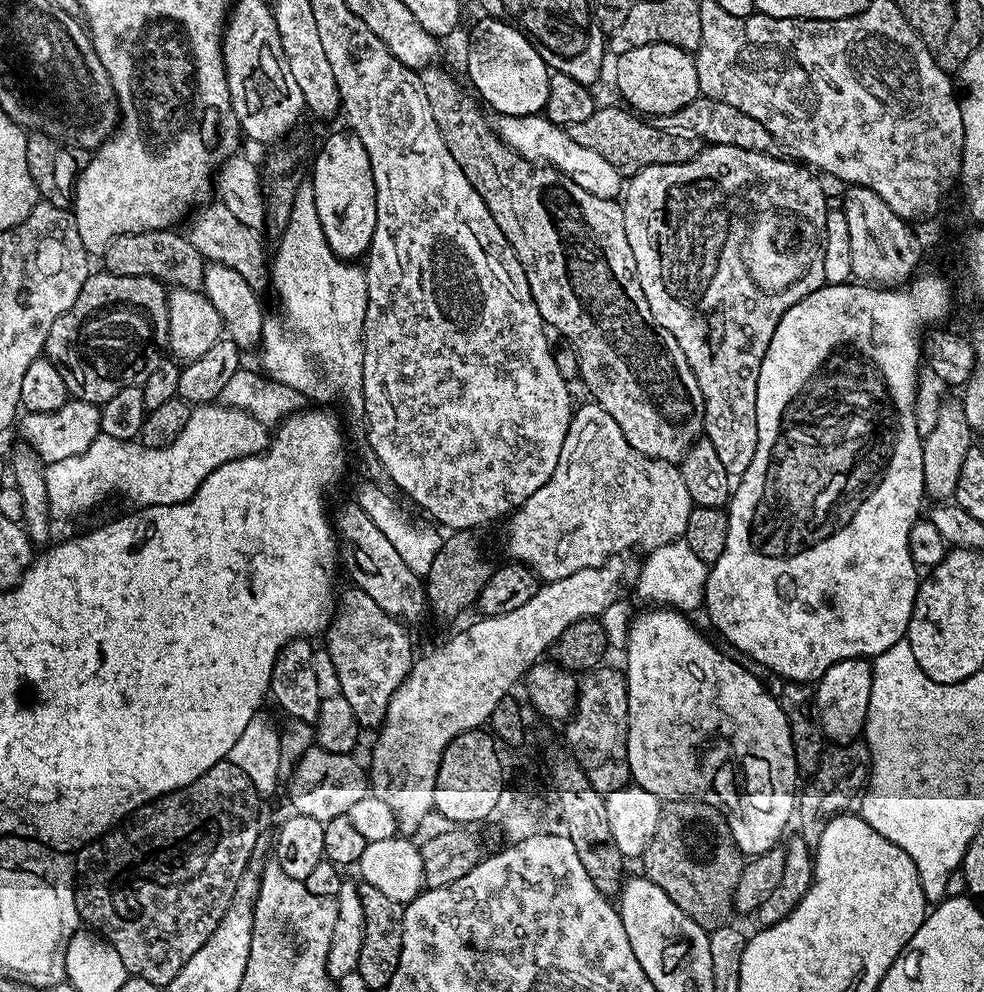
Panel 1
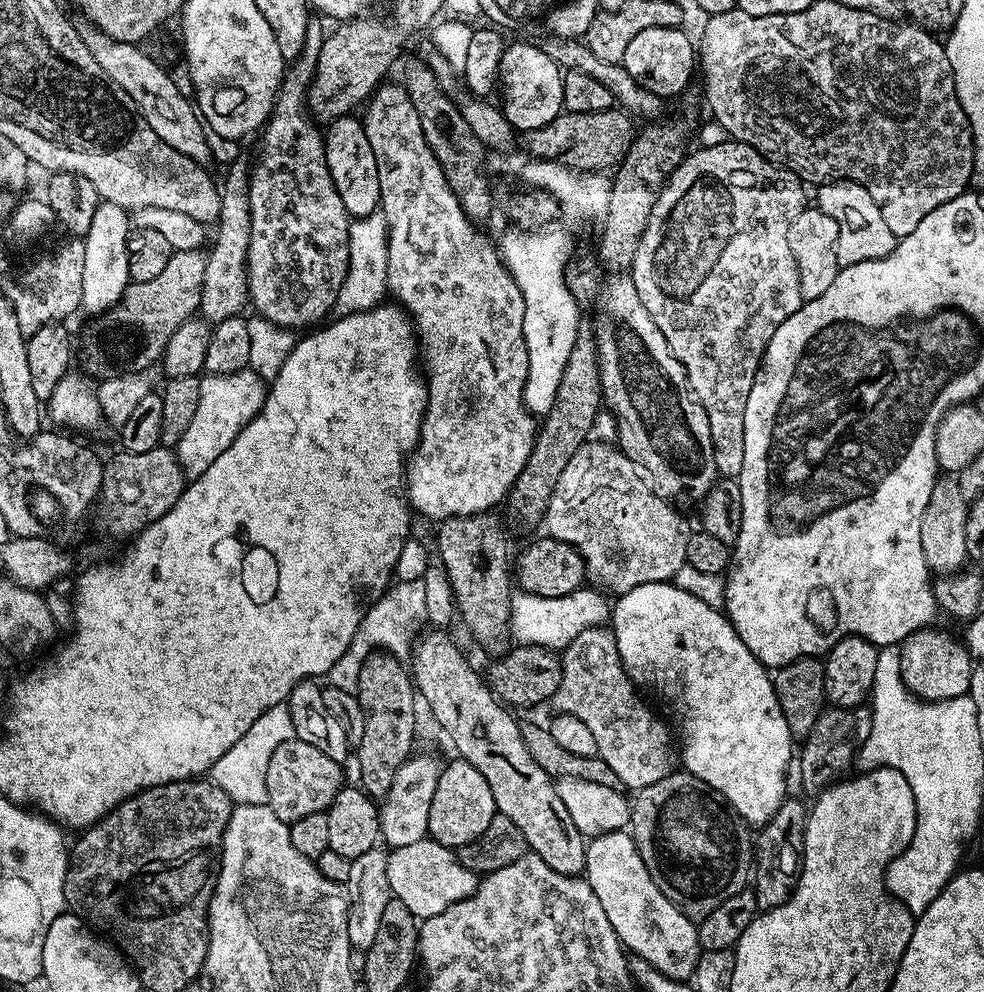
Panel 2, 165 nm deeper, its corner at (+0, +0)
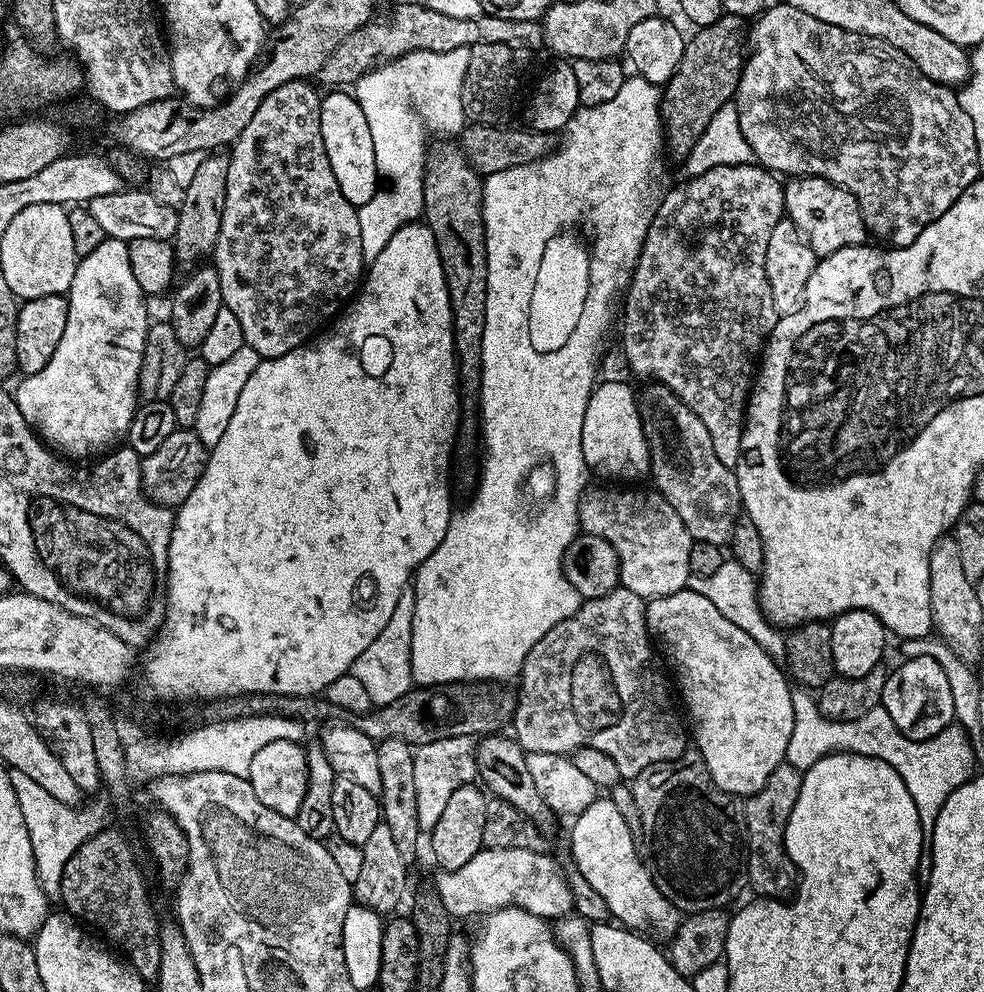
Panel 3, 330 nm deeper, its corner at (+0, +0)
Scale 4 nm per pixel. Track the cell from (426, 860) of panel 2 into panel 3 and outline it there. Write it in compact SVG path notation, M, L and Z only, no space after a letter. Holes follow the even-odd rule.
M481 848L457 871L438 872L434 887L453 919L488 915L498 909L518 907L547 920L557 920L573 911L573 894L567 875L549 853L504 848Z

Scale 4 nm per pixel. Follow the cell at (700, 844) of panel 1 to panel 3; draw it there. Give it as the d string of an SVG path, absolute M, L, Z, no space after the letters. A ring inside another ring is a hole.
M685 750L670 762L646 766L642 774L631 777L630 785L642 818L642 852L658 890L682 914L727 909L728 903L748 884L748 837L744 835L744 813L734 797L723 792L714 778L710 778L710 770L706 770L706 762L699 750Z

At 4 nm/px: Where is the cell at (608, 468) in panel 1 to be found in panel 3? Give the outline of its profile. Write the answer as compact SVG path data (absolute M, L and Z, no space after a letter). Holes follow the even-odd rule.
M604 486L585 491L580 502L580 527L589 536L606 538L620 559L620 583L644 601L688 587L690 550L694 543L682 518L655 490L635 492L632 486Z

